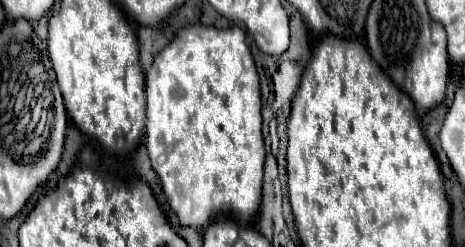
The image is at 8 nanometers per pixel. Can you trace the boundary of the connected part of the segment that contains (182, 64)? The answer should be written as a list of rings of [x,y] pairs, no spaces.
[[[188,24],[180,28],[174,36],[176,40],[170,40],[168,46],[164,46],[158,56],[154,58],[150,70],[146,72],[146,148],[152,160],[152,166],[162,182],[162,190],[172,206],[172,210],[178,214],[178,220],[182,226],[202,228],[208,224],[218,212],[230,214],[234,220],[246,224],[250,222],[258,208],[260,208],[260,196],[262,196],[262,170],[264,170],[264,140],[262,140],[262,116],[260,116],[260,82],[254,66],[254,58],[250,58],[250,48],[246,44],[246,34],[242,28],[214,28],[206,24]]]

